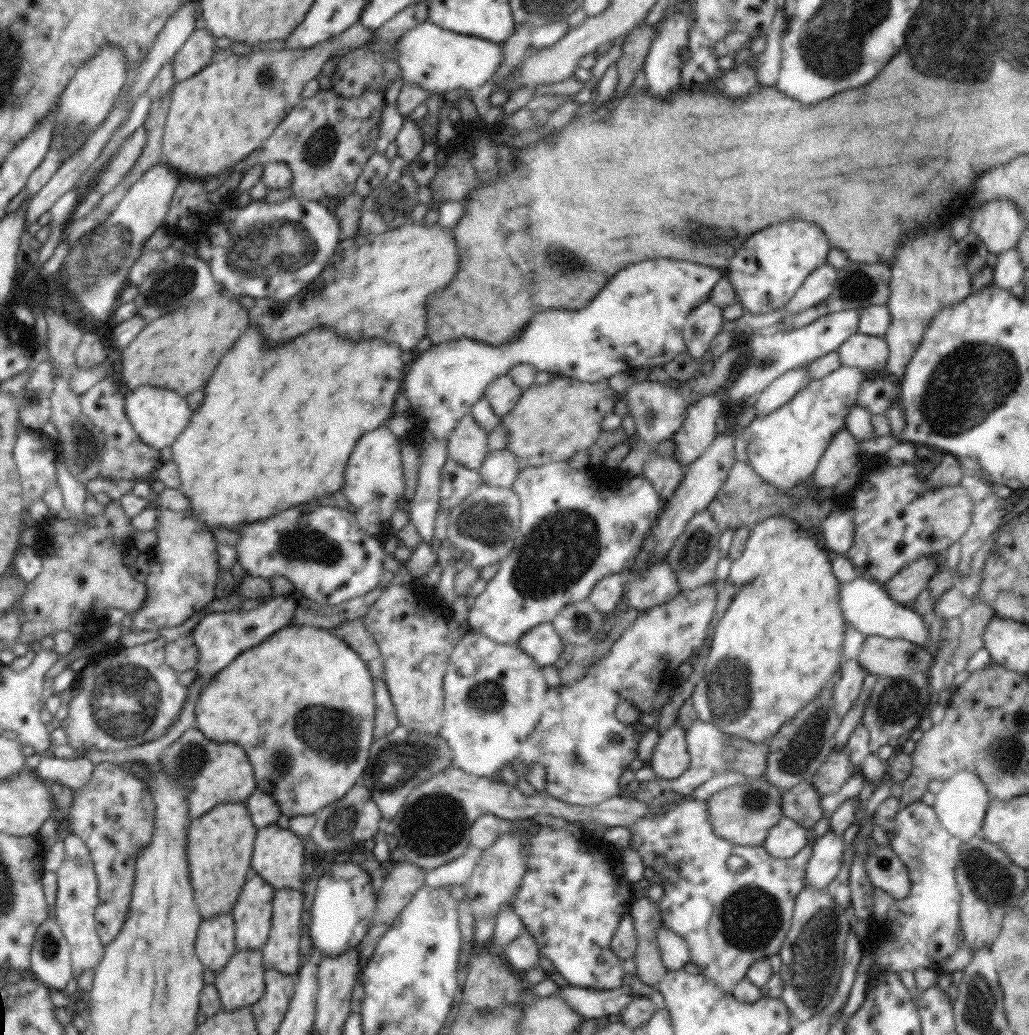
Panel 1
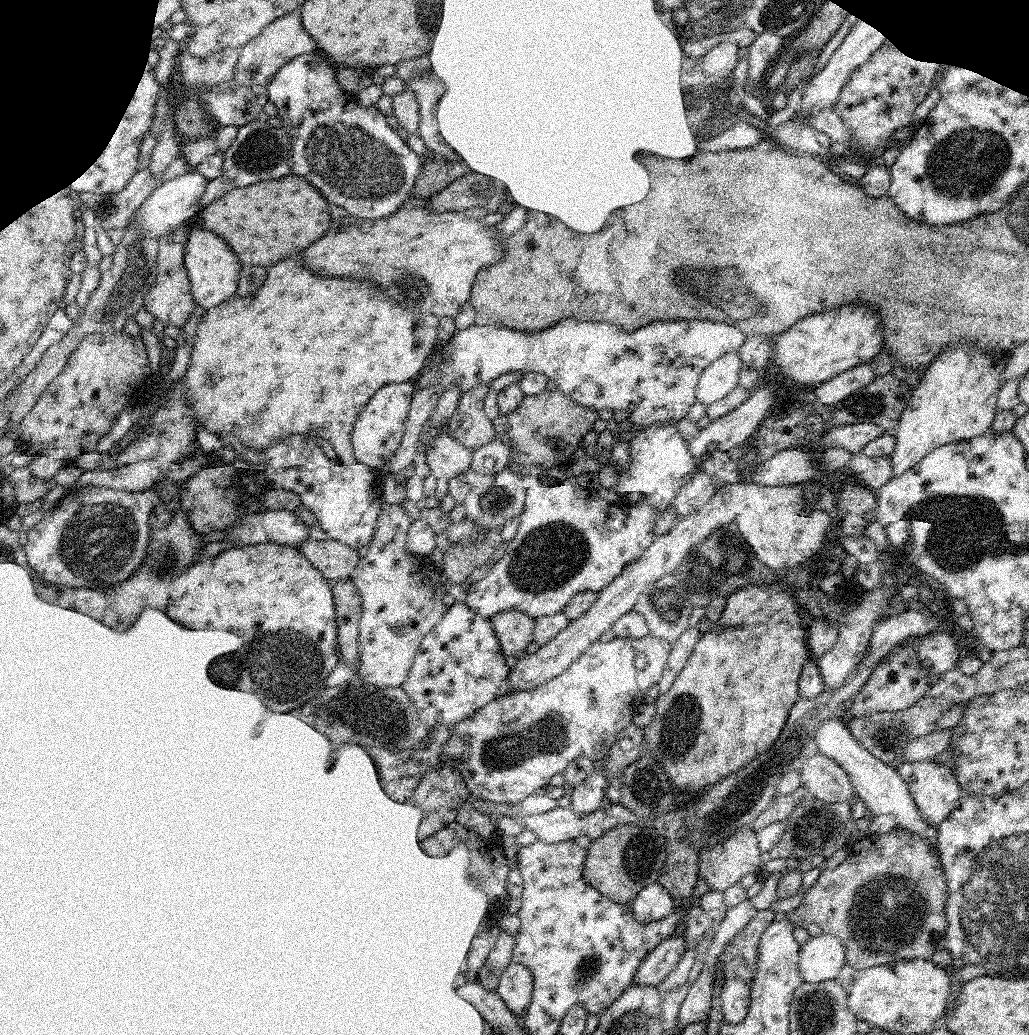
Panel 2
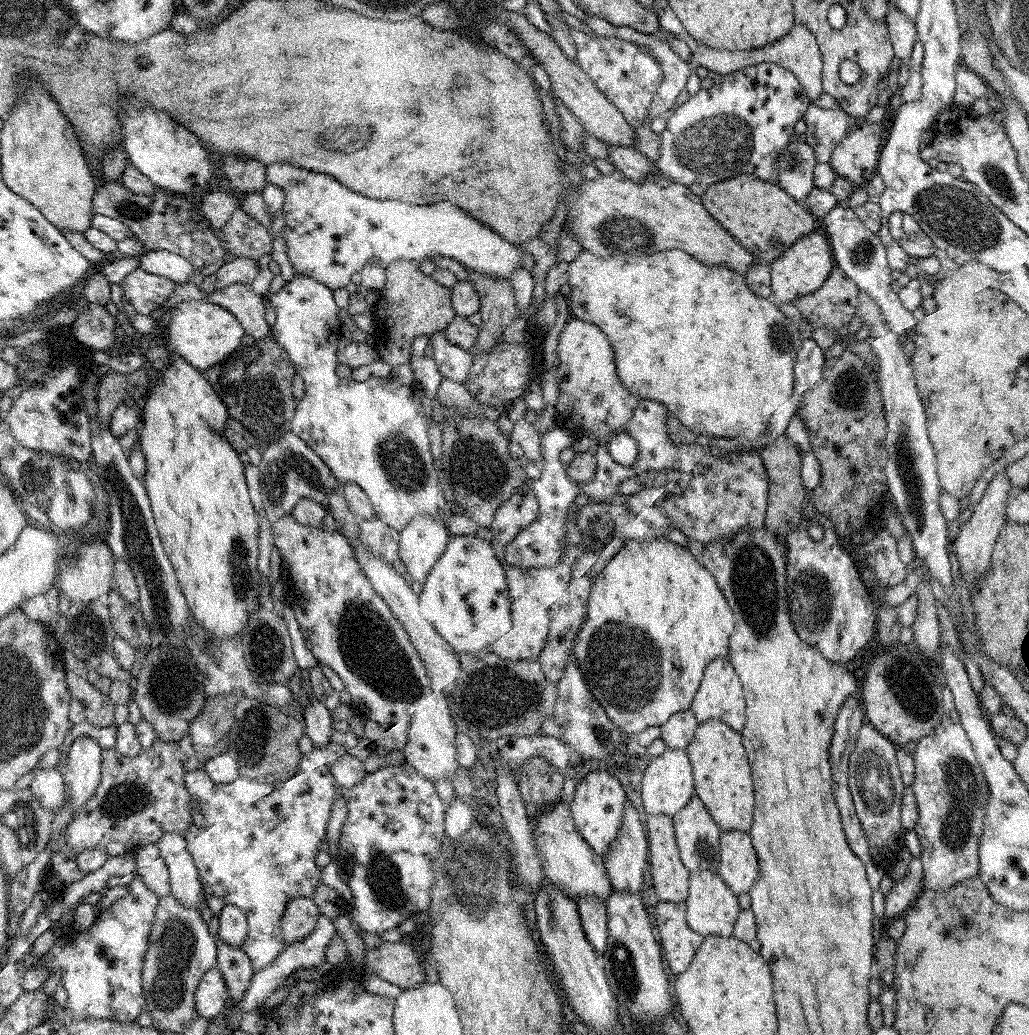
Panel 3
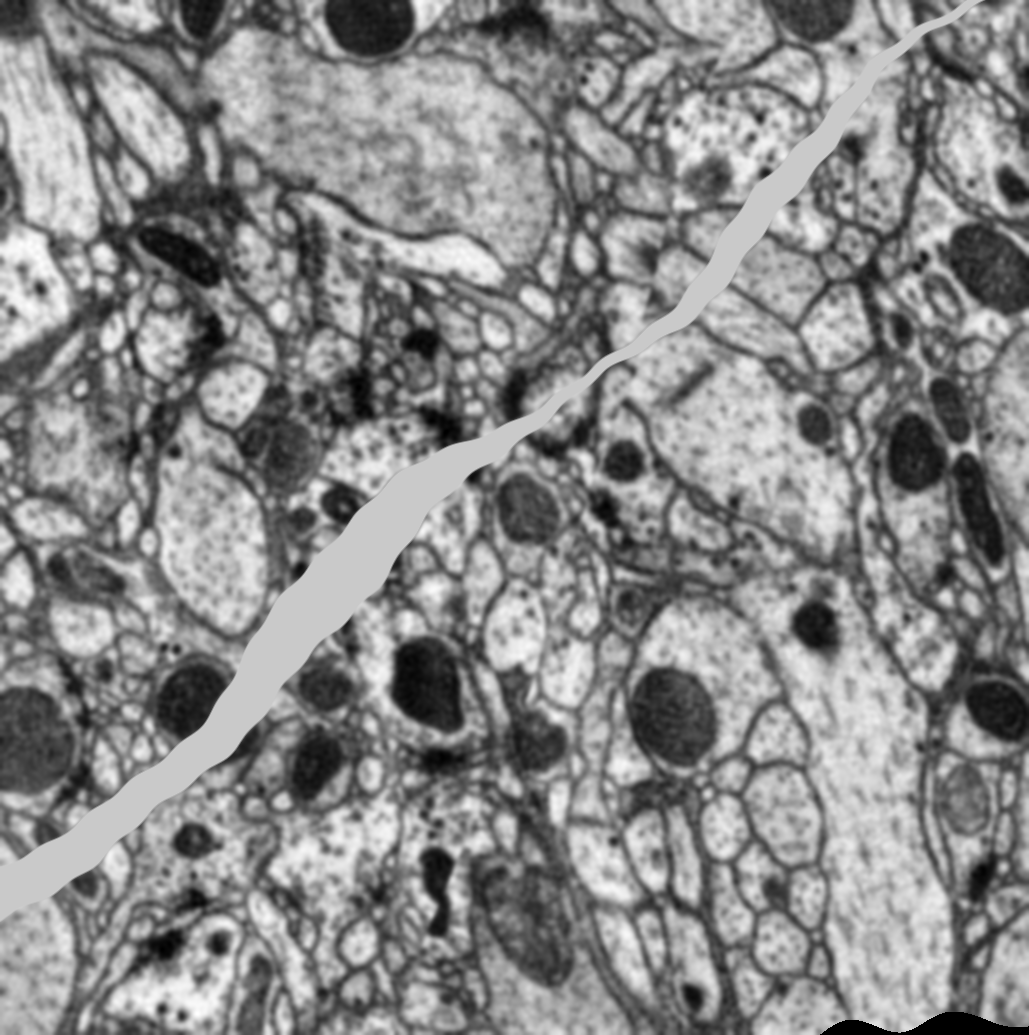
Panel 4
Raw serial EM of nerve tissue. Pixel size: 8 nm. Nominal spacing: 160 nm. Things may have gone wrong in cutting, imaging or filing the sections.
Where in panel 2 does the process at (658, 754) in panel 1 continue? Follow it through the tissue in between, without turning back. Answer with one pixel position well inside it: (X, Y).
(587, 797)

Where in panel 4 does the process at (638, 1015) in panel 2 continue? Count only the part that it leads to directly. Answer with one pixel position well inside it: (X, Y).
(257, 983)

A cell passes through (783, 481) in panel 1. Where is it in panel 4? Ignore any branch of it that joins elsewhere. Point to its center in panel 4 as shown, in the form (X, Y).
(229, 393)

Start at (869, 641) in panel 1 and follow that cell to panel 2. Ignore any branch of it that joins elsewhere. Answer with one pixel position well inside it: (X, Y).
(828, 781)

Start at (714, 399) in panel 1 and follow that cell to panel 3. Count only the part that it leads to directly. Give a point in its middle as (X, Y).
(377, 435)

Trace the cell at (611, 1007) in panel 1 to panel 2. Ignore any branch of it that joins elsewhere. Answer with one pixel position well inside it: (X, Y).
(474, 996)

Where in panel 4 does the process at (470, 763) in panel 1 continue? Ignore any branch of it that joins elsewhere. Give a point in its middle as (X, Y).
(512, 635)

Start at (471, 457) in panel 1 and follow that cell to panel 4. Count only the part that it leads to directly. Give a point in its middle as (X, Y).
(527, 332)

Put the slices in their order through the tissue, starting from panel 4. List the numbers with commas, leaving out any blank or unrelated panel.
4, 3, 2, 1

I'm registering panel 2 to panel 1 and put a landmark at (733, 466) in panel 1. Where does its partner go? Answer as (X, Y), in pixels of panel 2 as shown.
(729, 534)

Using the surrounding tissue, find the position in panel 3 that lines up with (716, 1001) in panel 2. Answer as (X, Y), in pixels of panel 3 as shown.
(117, 848)

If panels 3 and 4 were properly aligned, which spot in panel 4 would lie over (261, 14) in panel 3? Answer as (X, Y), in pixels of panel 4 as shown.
(253, 34)

